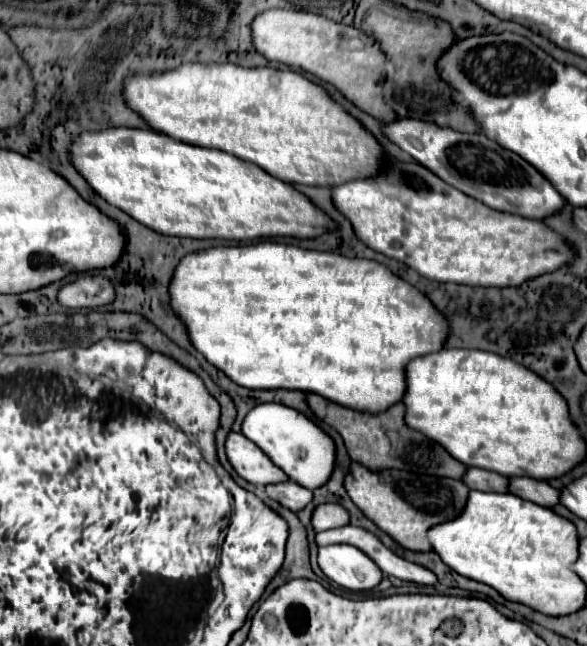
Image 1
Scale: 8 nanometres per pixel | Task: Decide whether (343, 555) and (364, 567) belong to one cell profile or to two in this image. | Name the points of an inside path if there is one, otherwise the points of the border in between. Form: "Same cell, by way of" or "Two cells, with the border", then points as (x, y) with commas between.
Same cell, by way of (354, 561)

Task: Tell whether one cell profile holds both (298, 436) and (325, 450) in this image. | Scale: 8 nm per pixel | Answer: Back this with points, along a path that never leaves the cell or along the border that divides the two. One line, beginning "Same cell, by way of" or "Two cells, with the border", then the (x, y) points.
Same cell, by way of (311, 444)

